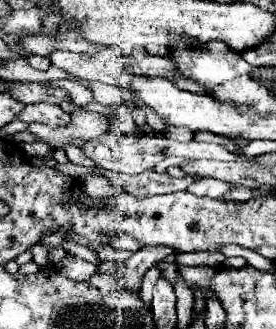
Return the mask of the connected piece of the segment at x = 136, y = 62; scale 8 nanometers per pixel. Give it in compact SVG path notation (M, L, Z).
M117 46L113 48L103 48L99 52L85 52L85 54L75 54L75 52L63 52L63 50L55 50L49 54L51 64L73 74L79 78L89 78L89 80L99 80L105 84L113 84L113 86L121 86L125 88L125 84L129 84L129 76L165 76L169 80L173 80L181 90L191 90L191 92L199 92L203 94L205 90L199 88L199 84L193 84L191 80L185 80L185 76L181 76L175 68L173 62L169 58L163 56L153 56L149 52L141 52L141 54L123 54L123 50L119 50Z

